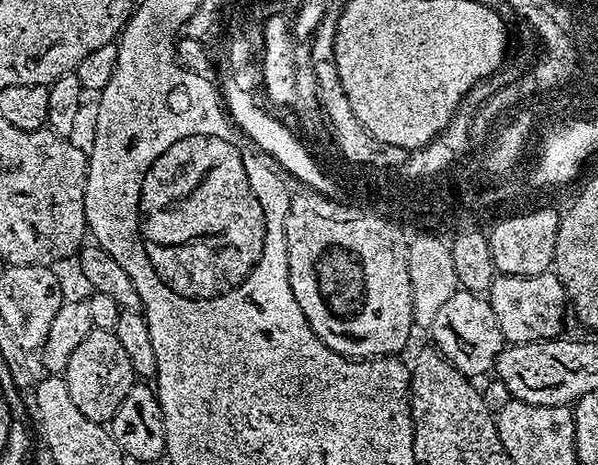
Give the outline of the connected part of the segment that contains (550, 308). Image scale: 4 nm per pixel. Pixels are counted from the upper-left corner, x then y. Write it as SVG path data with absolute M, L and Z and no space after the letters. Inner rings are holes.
M556 273L526 278L497 274L489 286L487 297L506 343L537 342L540 338L555 338L562 333L565 310L567 314L567 299L563 284L557 279Z

